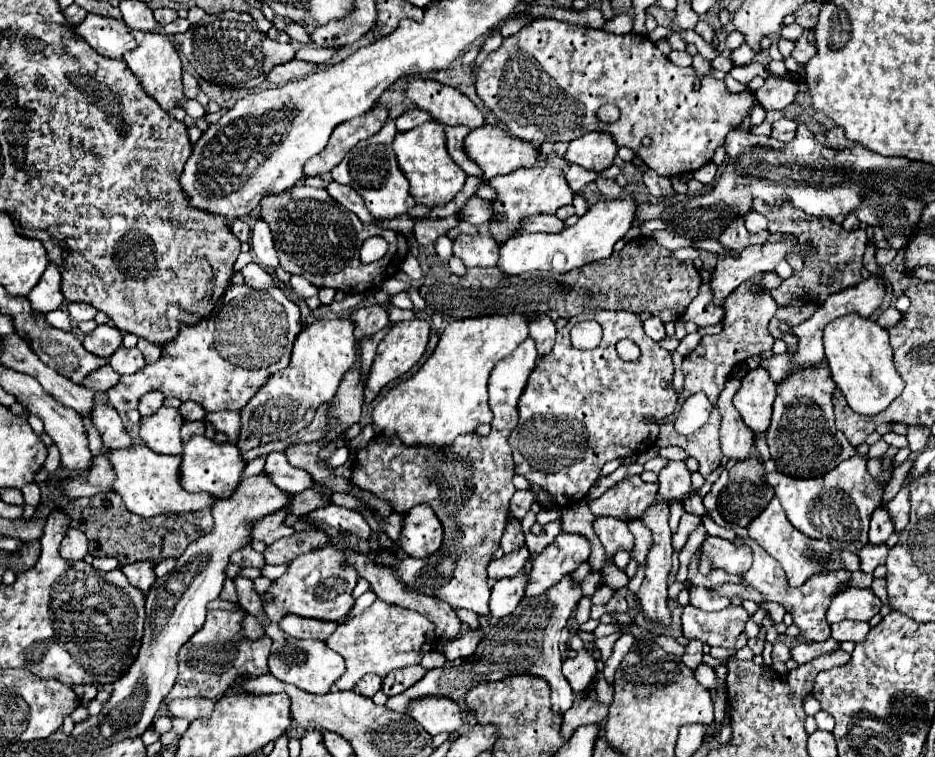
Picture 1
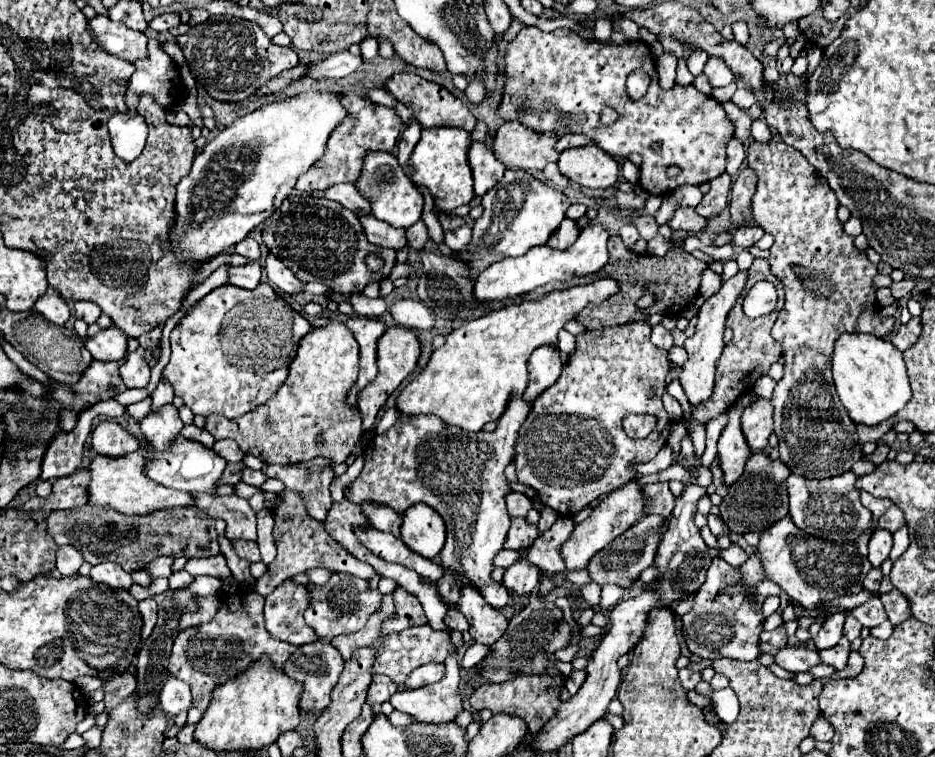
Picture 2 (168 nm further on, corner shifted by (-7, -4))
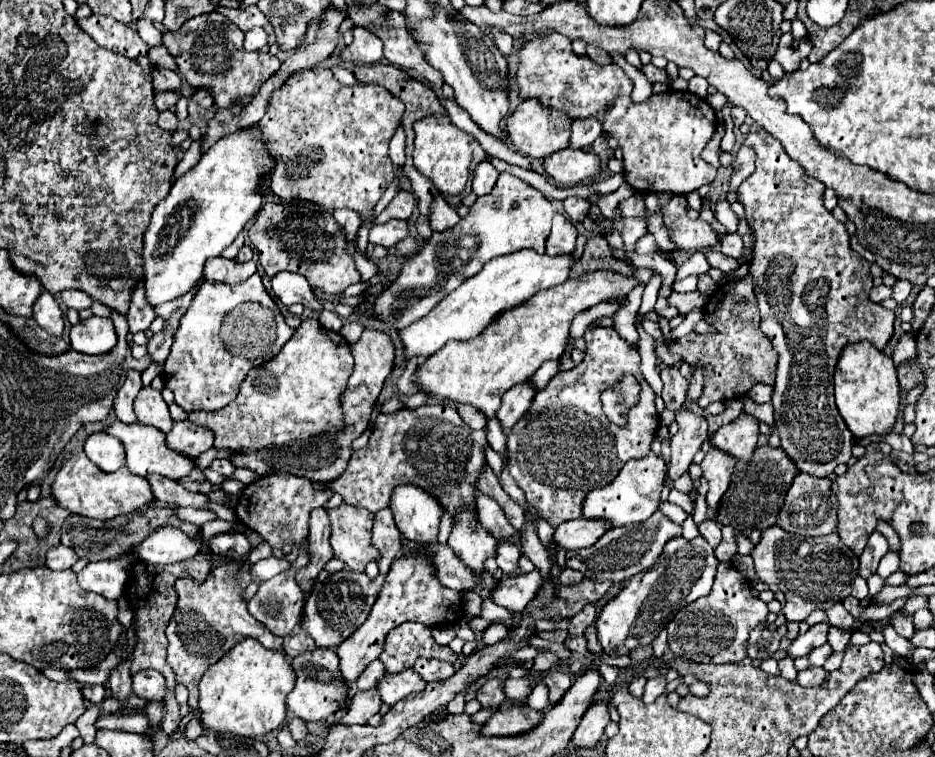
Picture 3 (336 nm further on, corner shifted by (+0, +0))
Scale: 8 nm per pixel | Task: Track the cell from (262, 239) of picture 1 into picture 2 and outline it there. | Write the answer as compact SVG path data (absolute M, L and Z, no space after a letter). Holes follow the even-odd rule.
M271 254L267 256L265 272L267 272L269 282L271 282L277 290L281 290L281 292L285 292L285 294L289 294L289 296L297 296L297 294L303 294L303 292L305 292L303 282L301 282L279 258L275 258L275 256L271 256Z

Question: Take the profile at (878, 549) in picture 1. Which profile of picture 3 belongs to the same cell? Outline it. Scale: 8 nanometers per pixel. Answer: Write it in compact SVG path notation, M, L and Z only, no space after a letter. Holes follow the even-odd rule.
M856 578L854 580L854 584L852 584L852 596L854 598L858 598L858 600L864 600L864 598L868 598L868 584L866 584L866 580L864 578Z

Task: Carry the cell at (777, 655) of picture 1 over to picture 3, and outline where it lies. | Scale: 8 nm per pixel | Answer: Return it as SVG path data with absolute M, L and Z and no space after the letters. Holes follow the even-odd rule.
M824 644L824 646L818 646L816 650L812 650L808 654L808 660L812 666L822 666L830 654L832 654L832 648L828 644Z

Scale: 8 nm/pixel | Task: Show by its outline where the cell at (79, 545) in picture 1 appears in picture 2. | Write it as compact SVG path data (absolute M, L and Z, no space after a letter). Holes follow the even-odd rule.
M61 546L57 550L57 568L63 576L75 576L83 564L83 554L77 548Z

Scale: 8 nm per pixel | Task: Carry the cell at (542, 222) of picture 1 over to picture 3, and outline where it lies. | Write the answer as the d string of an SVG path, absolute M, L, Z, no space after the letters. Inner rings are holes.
M556 214L554 222L552 222L552 232L546 240L546 252L550 256L570 254L574 250L576 238L578 238L578 232L576 232L574 224L564 214Z

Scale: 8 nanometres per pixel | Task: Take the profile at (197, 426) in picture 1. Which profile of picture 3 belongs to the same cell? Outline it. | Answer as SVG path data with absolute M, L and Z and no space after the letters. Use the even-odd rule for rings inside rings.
M182 420L182 422L174 422L172 430L166 434L166 440L172 450L196 458L198 454L212 448L214 434L208 428L192 424L190 420Z

